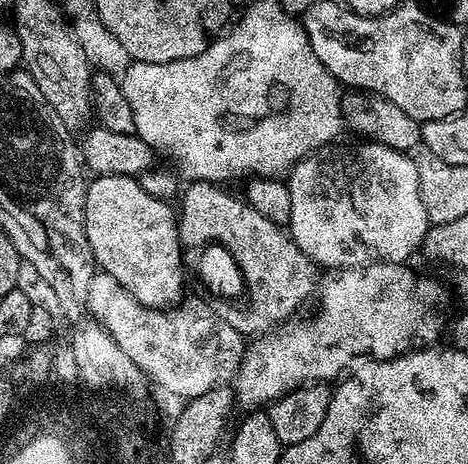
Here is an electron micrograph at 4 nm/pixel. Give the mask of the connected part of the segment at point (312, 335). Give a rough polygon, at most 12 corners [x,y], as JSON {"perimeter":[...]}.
{"perimeter":[[403,262],[336,268],[319,313],[254,337],[253,410],[436,343],[439,284]]}

